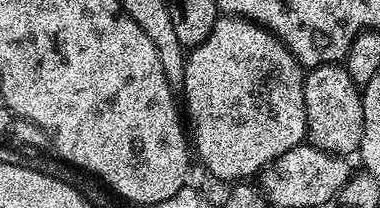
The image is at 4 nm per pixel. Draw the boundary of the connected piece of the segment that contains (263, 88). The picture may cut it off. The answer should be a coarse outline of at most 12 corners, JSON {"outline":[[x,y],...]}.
{"outline":[[248,18],[184,59],[195,157],[255,179],[308,133],[305,67]]}

